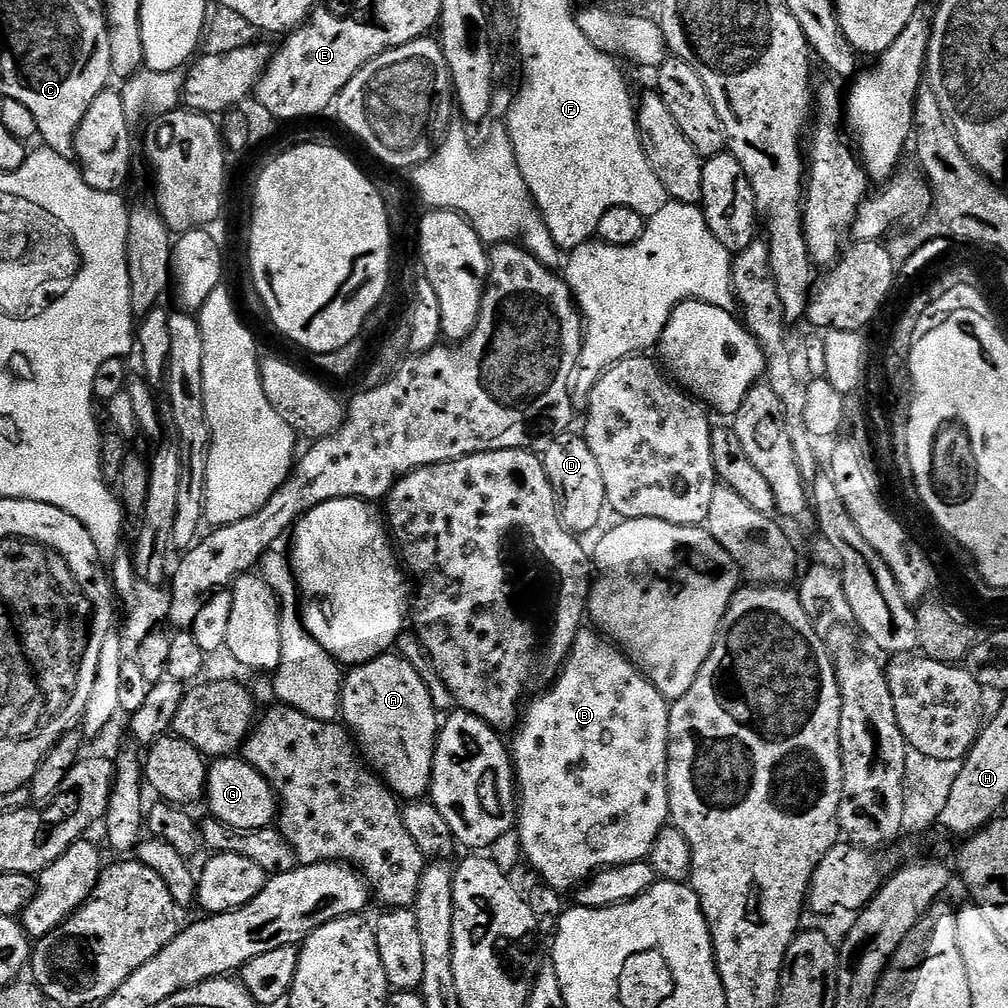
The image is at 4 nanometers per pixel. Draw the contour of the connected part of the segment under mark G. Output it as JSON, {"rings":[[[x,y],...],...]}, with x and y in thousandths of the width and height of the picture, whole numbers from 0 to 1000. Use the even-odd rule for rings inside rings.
{"rings":[[[233,749],[219,750],[209,755],[206,764],[204,799],[213,813],[224,815],[236,823],[256,823],[265,821],[275,813],[276,795],[274,786],[264,776],[264,772],[251,758]]]}

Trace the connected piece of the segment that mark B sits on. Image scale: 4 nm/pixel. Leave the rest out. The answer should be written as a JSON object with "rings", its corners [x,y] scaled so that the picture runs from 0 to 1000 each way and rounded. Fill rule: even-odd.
{"rings":[[[576,625],[569,633],[563,654],[560,656],[546,685],[535,688],[519,703],[518,713],[511,723],[512,731],[506,734],[508,758],[514,779],[514,825],[516,841],[524,852],[524,857],[552,885],[563,885],[575,880],[583,870],[598,861],[617,859],[625,855],[642,853],[647,846],[649,831],[664,816],[663,808],[663,704],[664,695],[644,677],[639,668],[623,654],[622,650],[608,636],[594,626]]]}

